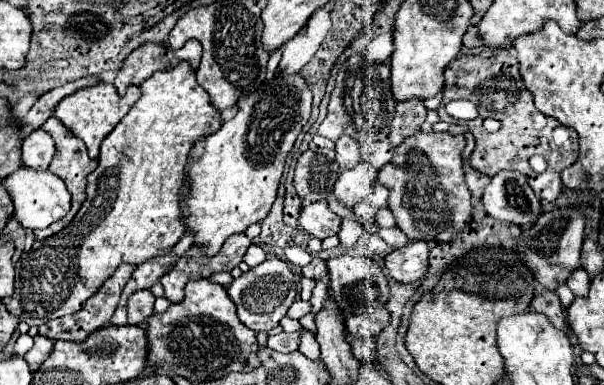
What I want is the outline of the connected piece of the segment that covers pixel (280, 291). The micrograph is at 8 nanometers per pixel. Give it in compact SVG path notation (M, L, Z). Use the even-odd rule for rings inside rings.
M268 257L264 263L248 269L240 277L236 277L228 289L228 295L238 309L238 319L248 329L258 333L258 331L270 331L270 329L278 327L278 321L286 315L288 307L298 297L296 289L298 289L298 283L296 283L296 277L294 277L292 269L288 267L288 263L278 257Z

